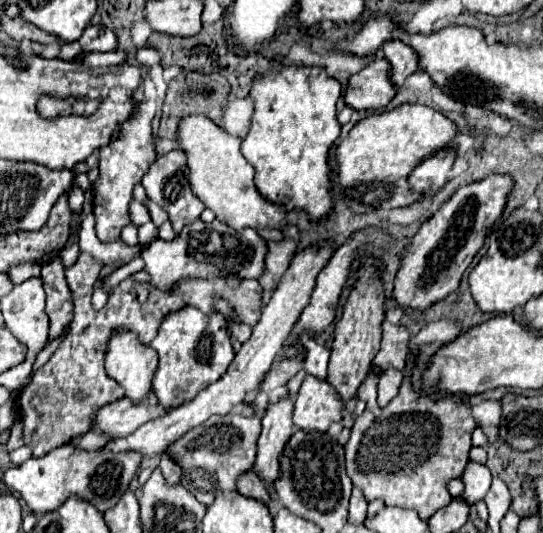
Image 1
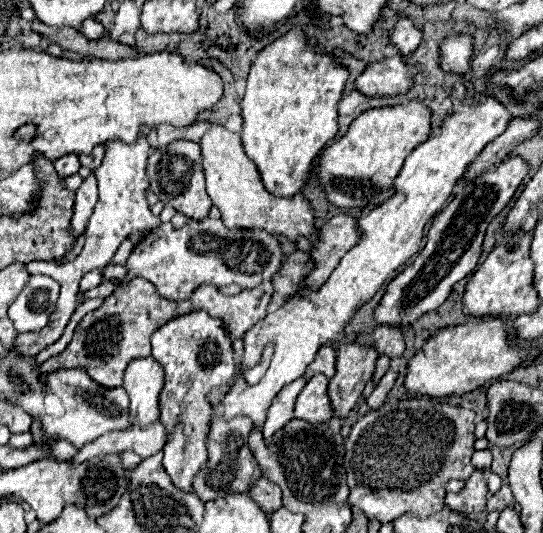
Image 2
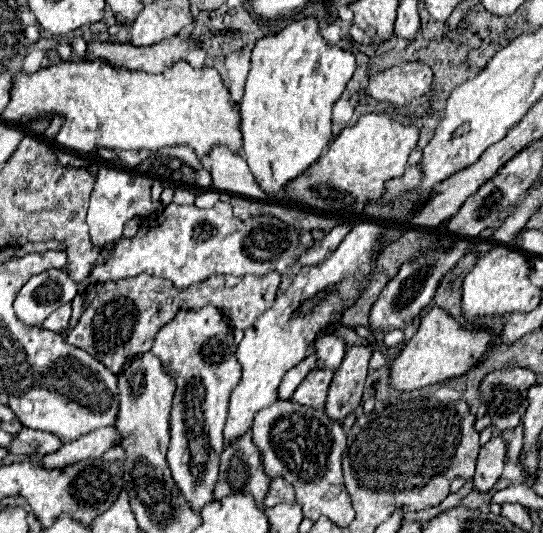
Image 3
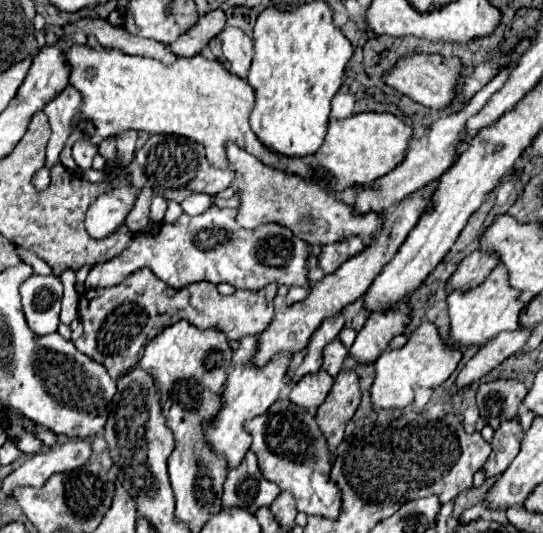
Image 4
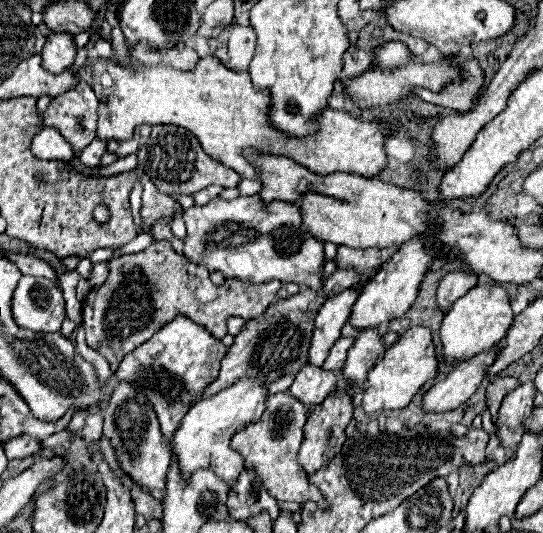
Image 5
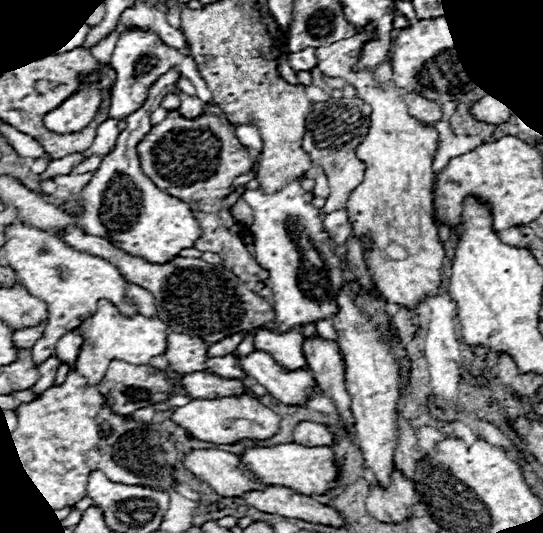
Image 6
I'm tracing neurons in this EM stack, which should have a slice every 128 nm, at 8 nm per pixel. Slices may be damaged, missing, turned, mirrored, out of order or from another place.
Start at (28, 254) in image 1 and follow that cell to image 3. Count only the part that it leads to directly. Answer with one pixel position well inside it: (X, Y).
(32, 198)

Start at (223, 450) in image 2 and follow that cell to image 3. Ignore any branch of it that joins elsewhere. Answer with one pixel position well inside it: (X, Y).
(241, 470)

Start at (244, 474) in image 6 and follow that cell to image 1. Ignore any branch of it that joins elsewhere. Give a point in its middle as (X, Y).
(542, 312)

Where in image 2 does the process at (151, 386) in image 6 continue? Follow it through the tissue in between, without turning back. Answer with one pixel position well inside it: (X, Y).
(356, 364)

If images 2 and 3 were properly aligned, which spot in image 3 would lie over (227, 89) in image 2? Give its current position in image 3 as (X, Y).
(224, 98)

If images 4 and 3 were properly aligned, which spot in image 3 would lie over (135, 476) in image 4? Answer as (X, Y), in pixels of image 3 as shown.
(136, 472)

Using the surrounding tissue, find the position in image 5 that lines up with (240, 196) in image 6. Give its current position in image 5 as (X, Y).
(194, 264)

